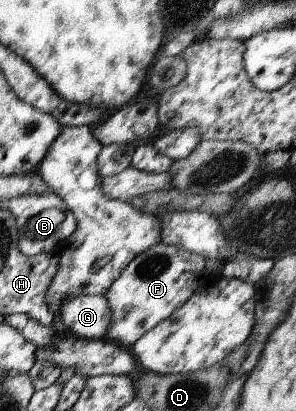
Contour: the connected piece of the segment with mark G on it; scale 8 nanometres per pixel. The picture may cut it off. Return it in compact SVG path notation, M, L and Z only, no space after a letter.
M70 296L64 298L57 325L77 338L106 339L111 310L105 296Z

